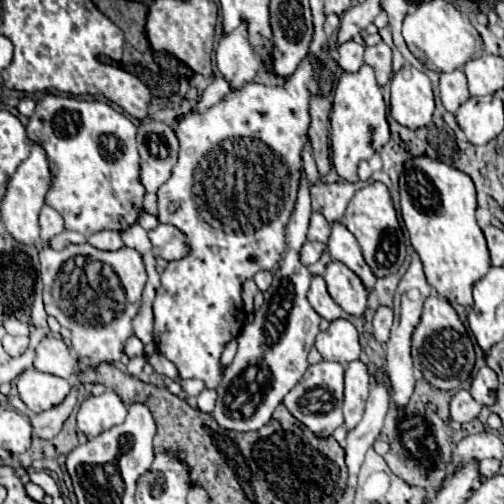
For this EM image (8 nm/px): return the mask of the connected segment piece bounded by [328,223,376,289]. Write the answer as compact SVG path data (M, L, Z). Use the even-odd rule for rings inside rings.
M332 223L332 233L328 239L328 251L330 251L332 259L338 259L346 267L350 267L362 279L362 283L368 289L374 287L376 277L370 271L370 267L366 265L358 241L354 239L354 235L348 231L348 227L344 223Z

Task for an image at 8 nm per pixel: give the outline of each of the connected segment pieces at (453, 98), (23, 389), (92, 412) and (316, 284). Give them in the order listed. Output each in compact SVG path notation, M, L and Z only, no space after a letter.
M456 69L452 73L440 75L440 99L446 111L456 113L458 107L470 97L466 75L462 69Z
M34 367L26 369L18 377L18 395L26 403L32 413L42 413L54 403L62 403L62 399L70 393L70 383L62 377L42 373Z
M106 391L102 395L88 397L76 415L78 431L86 437L98 437L100 433L112 429L114 425L122 423L126 419L126 405L114 391Z
M312 275L312 285L310 285L310 291L308 291L308 301L314 307L314 311L318 311L318 315L328 319L328 321L334 321L334 319L342 317L342 309L330 297L322 275Z

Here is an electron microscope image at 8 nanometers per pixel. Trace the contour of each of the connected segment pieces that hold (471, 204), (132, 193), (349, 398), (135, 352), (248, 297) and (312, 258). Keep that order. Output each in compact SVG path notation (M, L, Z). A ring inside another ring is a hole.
M426 157L412 159L400 175L400 205L410 243L422 259L428 285L450 303L472 307L472 285L492 267L484 233L474 217L476 189L472 179L446 163Z
M46 93L46 97L36 103L36 111L28 121L26 133L32 143L38 141L46 149L52 171L52 187L46 195L46 205L54 207L64 217L66 229L90 237L104 229L124 231L138 221L144 199L144 185L140 183L140 155L136 145L138 129L126 115L118 113L104 101Z
M360 359L350 361L346 367L346 373L344 373L344 381L346 381L346 391L344 391L344 419L346 419L346 423L344 423L344 427L350 429L364 415L364 405L366 405L368 391L370 391L368 367Z
M133 335L126 342L124 352L129 358L133 358L135 356L142 355L143 350L143 343L135 335Z
M248 279L248 281L243 284L242 300L243 309L246 313L250 313L254 308L254 295L256 295L256 291L258 291L258 287L256 287L256 283L254 283L252 279Z
M306 241L304 245L302 245L302 249L300 249L300 261L304 263L304 265L310 265L310 263L316 263L318 259L320 259L320 255L322 255L322 249L324 249L324 245L322 243L312 243L312 241Z

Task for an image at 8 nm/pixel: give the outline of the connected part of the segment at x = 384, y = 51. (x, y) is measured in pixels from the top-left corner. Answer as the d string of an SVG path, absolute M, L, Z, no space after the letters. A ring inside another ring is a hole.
M380 41L374 47L366 47L364 61L374 67L378 85L386 85L390 81L390 77L392 77L392 51L384 41Z

